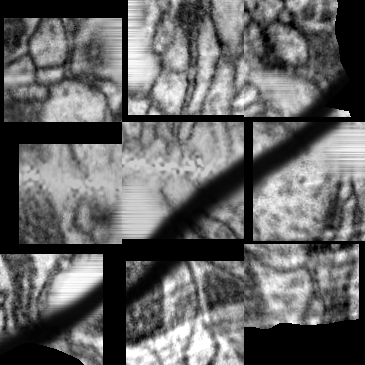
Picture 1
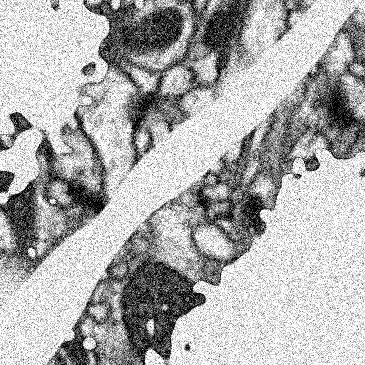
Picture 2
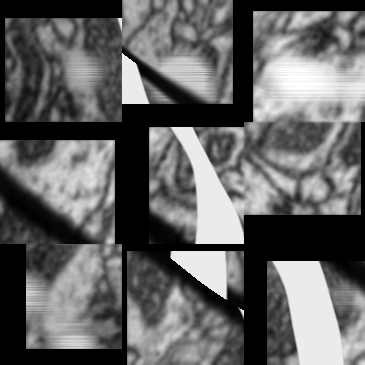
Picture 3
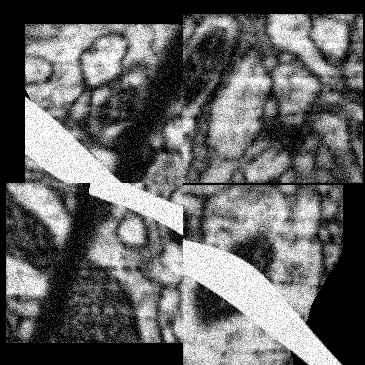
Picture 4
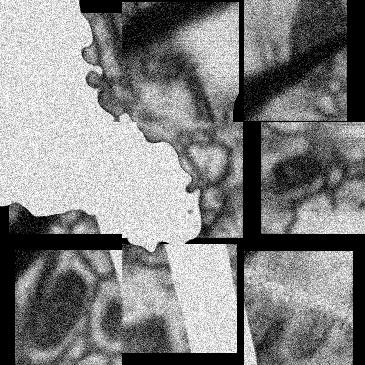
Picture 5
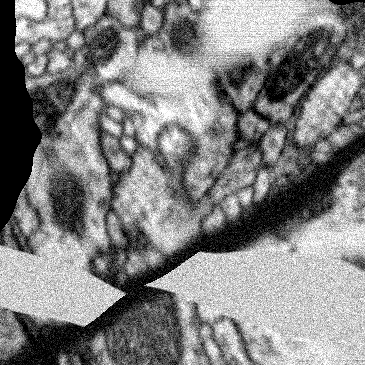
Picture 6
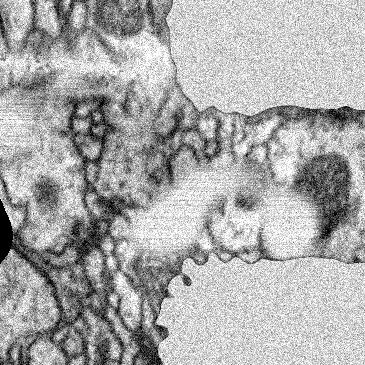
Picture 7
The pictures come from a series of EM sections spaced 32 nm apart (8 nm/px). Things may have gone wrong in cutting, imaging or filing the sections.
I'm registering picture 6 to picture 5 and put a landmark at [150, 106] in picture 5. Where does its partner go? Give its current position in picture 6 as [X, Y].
[75, 251]

